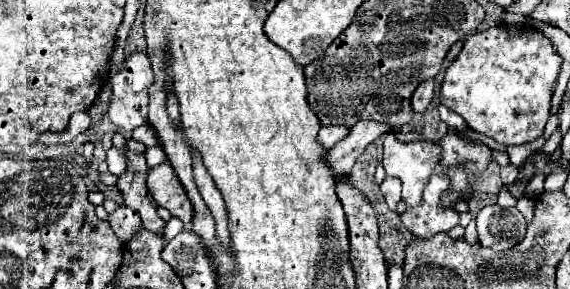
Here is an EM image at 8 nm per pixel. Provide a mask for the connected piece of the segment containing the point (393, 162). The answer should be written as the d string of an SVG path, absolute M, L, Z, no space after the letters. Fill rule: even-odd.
M391 132L385 134L383 144L383 168L387 176L395 176L403 182L403 200L407 206L417 206L423 196L423 186L439 162L439 146L429 140L399 142Z

